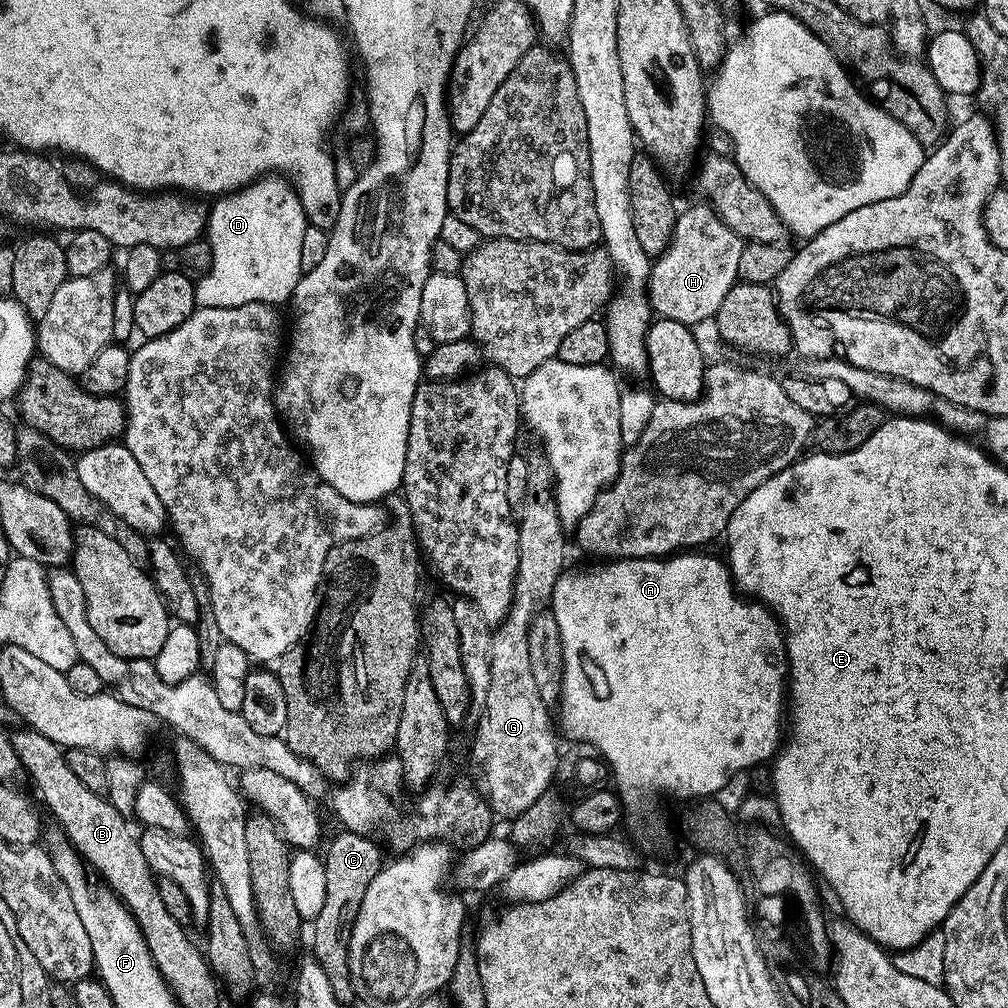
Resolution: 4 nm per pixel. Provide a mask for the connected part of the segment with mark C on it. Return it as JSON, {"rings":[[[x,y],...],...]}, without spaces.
{"rings":[[[340,830],[340,833],[328,844],[328,853],[323,853],[326,870],[326,898],[322,911],[311,921],[312,950],[316,963],[326,970],[326,978],[330,978],[330,986],[338,998],[346,1006],[357,999],[356,989],[352,987],[350,974],[350,936],[354,930],[354,922],[358,918],[358,910],[362,906],[362,898],[366,898],[366,886],[374,882],[374,874],[378,874],[386,857],[380,853],[371,835]]]}

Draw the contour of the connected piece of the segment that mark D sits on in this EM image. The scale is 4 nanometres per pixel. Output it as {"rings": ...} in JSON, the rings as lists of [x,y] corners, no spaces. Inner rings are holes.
{"rings":[[[269,174],[261,179],[249,184],[247,188],[242,188],[238,192],[229,192],[217,199],[213,208],[208,212],[208,223],[206,225],[206,239],[212,245],[212,265],[207,272],[203,273],[195,281],[196,286],[196,303],[201,308],[233,308],[243,304],[271,304],[280,306],[280,303],[291,301],[292,292],[298,286],[302,275],[302,234],[310,226],[310,218],[302,210],[302,202],[298,198],[295,188],[287,179],[281,178],[276,174]]]}

